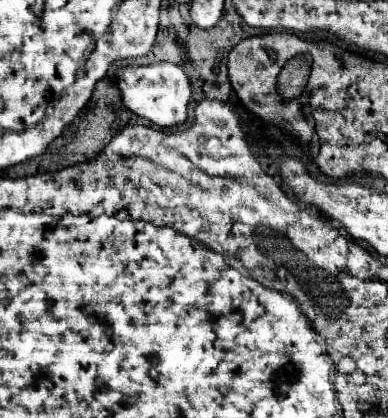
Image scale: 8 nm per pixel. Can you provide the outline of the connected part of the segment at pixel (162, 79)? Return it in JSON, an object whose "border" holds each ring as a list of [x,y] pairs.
{"border":[[[168,62],[150,64],[150,66],[126,66],[120,68],[116,76],[124,106],[130,108],[134,114],[150,120],[160,128],[172,128],[186,122],[192,88],[190,88],[190,78],[180,66]]]}

